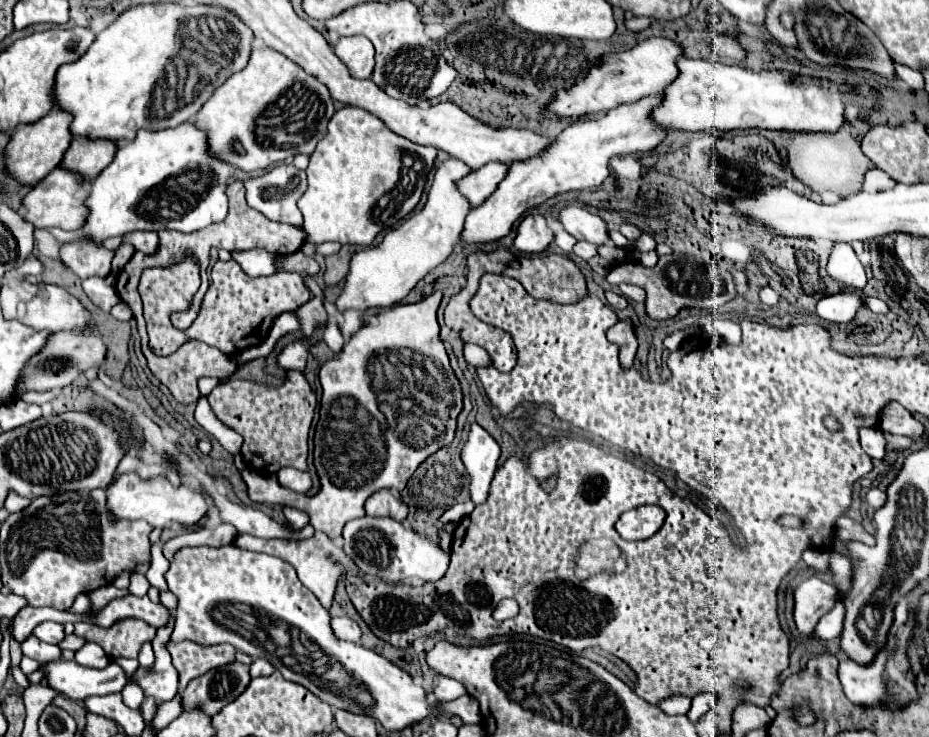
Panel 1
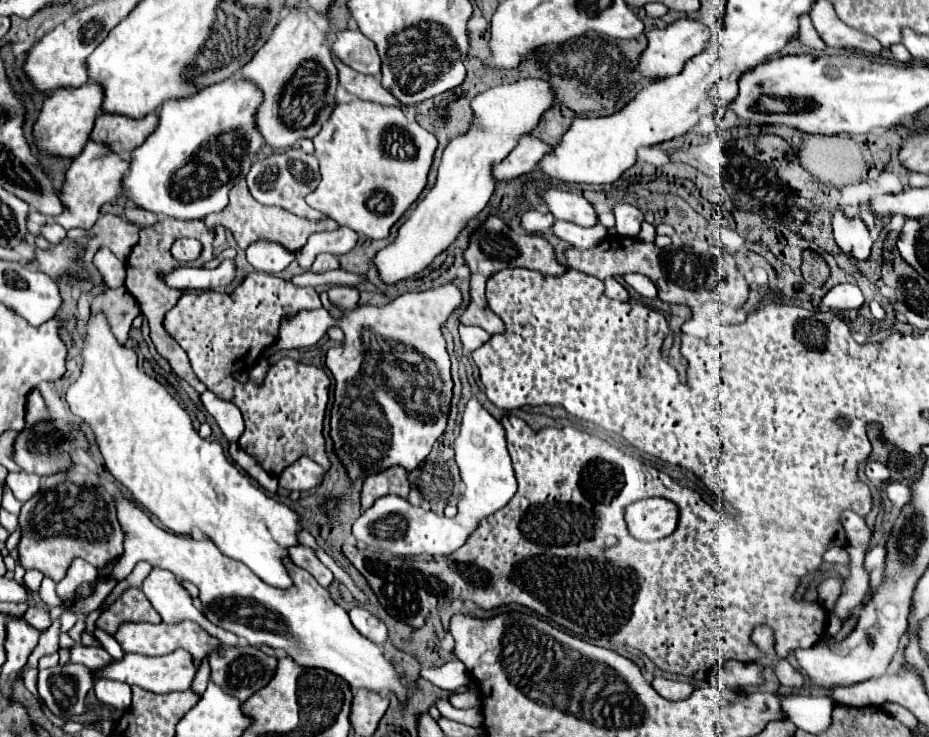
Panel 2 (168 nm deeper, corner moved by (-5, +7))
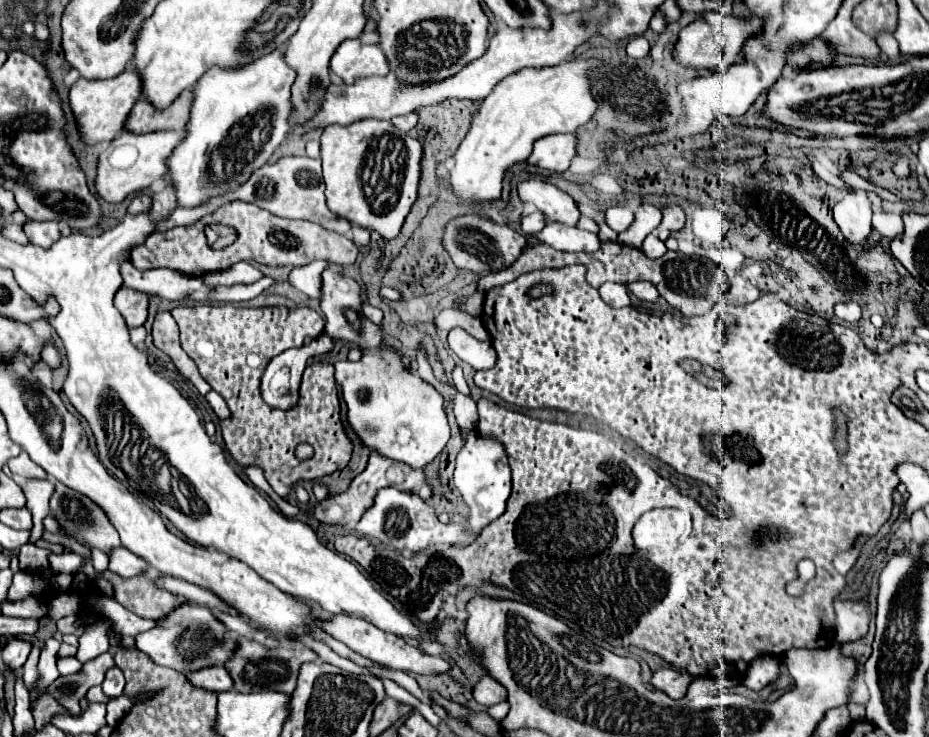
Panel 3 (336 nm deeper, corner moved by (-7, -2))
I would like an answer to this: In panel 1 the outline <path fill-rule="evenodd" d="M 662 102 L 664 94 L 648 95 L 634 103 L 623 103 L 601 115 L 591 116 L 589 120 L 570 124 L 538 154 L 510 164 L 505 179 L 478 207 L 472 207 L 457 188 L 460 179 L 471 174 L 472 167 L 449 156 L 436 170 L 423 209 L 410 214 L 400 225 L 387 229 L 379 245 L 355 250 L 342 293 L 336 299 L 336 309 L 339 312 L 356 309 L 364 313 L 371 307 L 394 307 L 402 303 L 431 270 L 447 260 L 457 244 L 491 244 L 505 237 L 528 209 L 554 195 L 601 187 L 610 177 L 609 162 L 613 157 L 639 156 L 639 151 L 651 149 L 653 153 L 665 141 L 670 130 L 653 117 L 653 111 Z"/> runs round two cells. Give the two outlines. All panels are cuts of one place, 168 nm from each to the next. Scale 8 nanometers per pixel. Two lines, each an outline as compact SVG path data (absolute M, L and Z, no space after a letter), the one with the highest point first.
M664 94L648 95L642 97L634 103L623 103L614 109L609 109L601 115L591 116L589 120L577 121L570 124L561 131L551 144L542 148L533 157L514 161L510 164L509 172L502 179L497 189L482 205L472 207L465 219L464 234L461 234L462 244L491 244L505 237L513 227L514 223L524 216L528 209L535 208L545 200L554 197L554 195L564 194L566 192L578 192L583 190L592 190L604 183L610 177L609 162L613 157L629 154L641 155L639 151L657 151L657 148L665 141L669 128L664 124L658 123L653 117L653 111L664 102Z
M449 156L436 170L423 209L410 214L400 225L387 229L379 245L355 250L342 293L336 299L339 312L356 309L364 313L371 307L394 307L402 303L431 270L451 256L455 246L461 243L465 219L472 208L472 203L462 195L457 183L470 175L471 170L472 167L461 159Z

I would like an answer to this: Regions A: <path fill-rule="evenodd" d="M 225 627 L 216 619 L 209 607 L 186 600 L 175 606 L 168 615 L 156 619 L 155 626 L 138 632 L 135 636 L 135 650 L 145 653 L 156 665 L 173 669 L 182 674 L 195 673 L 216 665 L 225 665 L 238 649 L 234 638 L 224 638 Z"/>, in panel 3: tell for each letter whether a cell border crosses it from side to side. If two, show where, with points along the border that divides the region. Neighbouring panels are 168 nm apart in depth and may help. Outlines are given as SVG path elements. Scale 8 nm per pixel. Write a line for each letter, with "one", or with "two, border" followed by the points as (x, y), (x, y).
A: one

